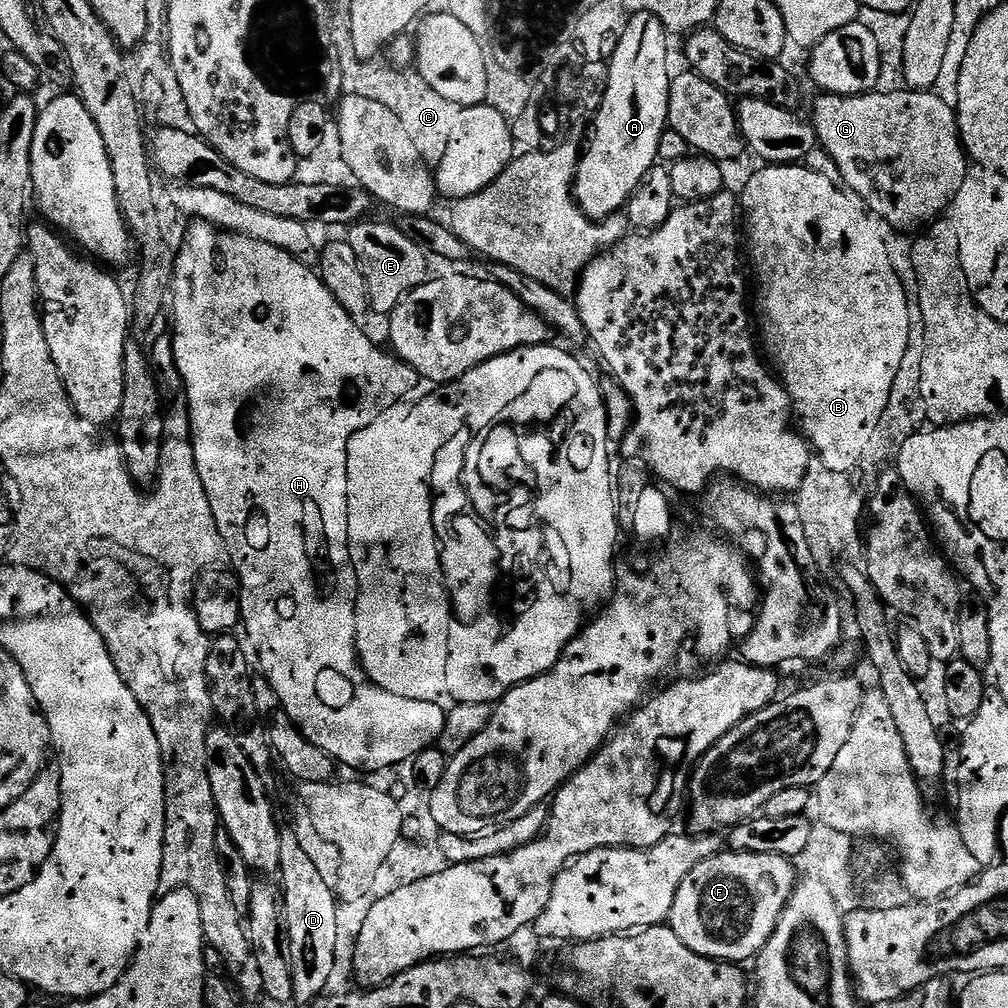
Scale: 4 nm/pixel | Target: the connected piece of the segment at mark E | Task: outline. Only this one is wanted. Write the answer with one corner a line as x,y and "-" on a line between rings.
368,218
347,229
346,241
353,248
360,264
362,274
365,276
366,286
369,288
369,309
373,313
384,312
391,314
393,310
415,288
429,279
429,257
402,234
402,230
395,224
383,224
377,218

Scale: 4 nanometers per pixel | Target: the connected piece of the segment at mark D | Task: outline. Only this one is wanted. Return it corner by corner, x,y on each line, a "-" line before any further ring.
281,831
280,841
282,851
279,855
278,883
286,902
286,918
290,918
290,954
294,962
292,998
297,1005
311,1006
329,991
337,945
338,899
336,889
326,886
313,860
302,850
296,833

